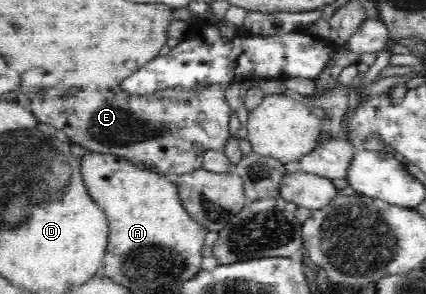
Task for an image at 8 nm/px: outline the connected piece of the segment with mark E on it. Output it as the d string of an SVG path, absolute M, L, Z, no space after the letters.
M227 84L194 85L193 88L158 89L153 94L139 96L125 91L77 92L71 98L41 98L34 95L31 101L31 113L39 122L45 122L65 132L71 143L80 144L89 151L101 154L114 154L131 163L153 167L153 170L172 178L202 168L203 156L207 150L222 150L229 140L229 118L231 108L224 97Z

